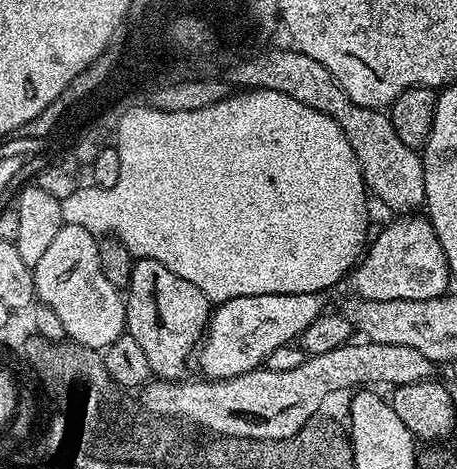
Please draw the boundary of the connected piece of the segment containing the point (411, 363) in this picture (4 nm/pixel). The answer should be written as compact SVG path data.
M355 343L342 344L337 350L329 350L329 354L307 356L293 370L276 371L260 366L228 380L198 378L172 382L153 378L138 389L137 399L154 416L193 420L201 427L208 428L215 436L269 439L291 435L315 411L319 400L332 390L379 386L375 384L412 384L430 380L436 375L436 361L425 358L425 354L409 346Z

